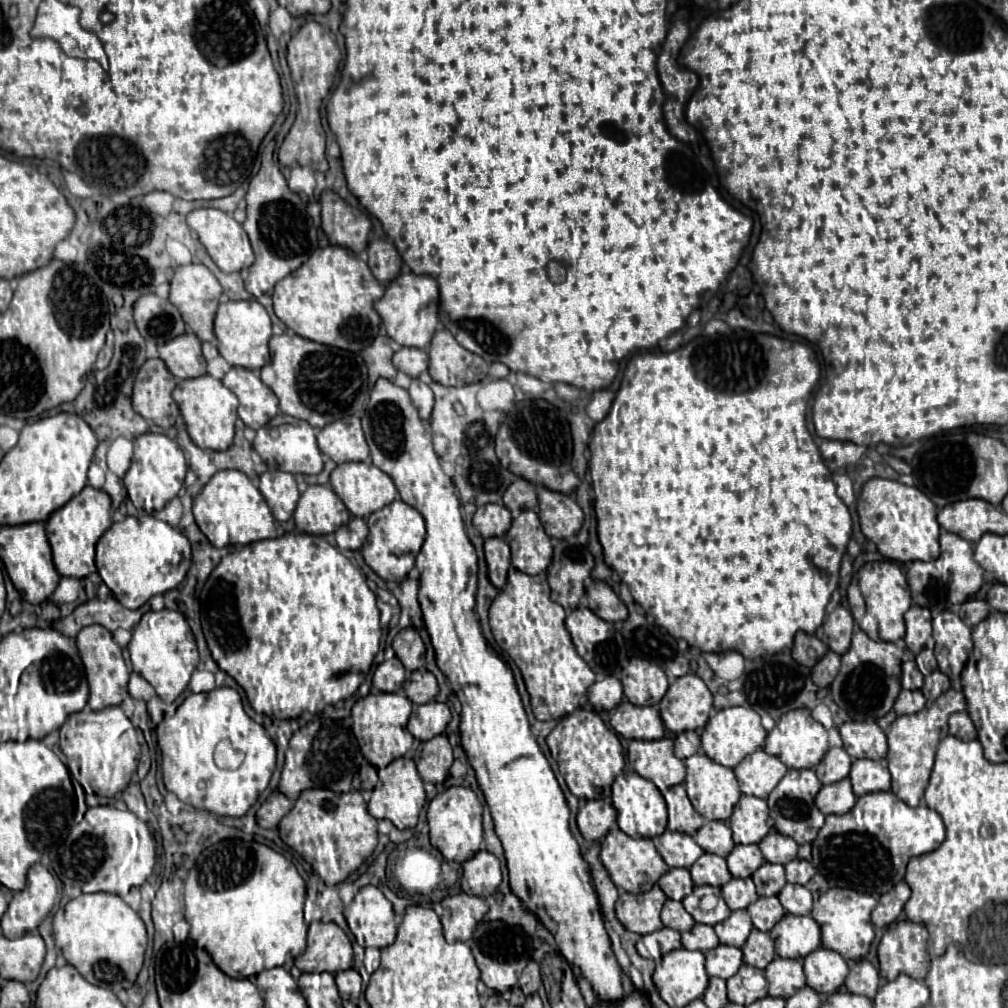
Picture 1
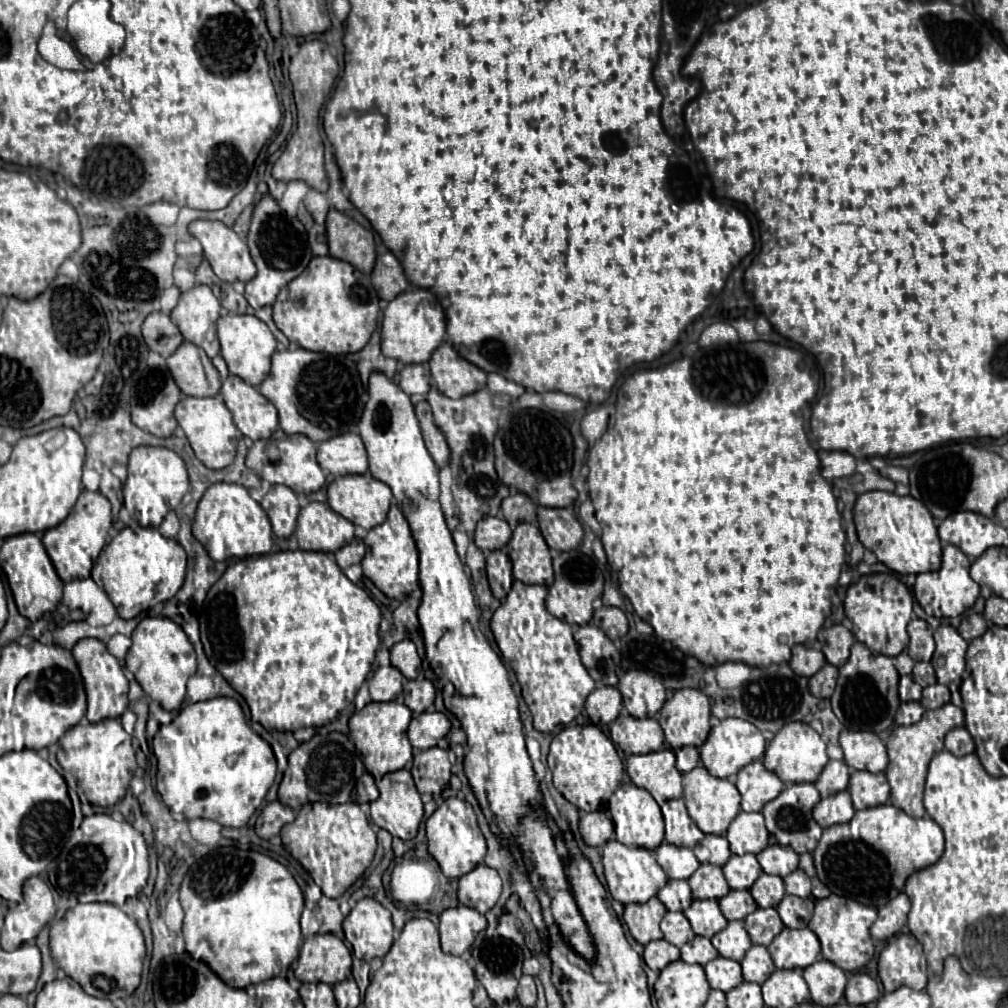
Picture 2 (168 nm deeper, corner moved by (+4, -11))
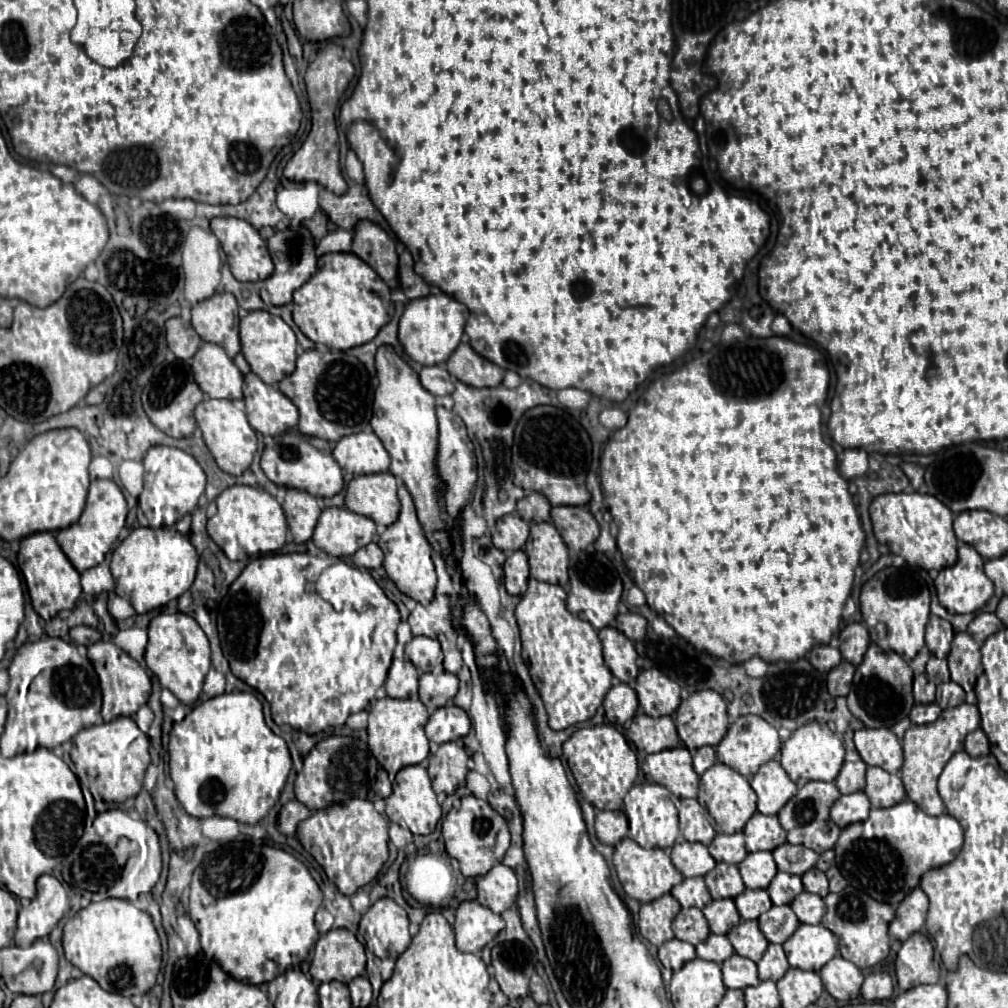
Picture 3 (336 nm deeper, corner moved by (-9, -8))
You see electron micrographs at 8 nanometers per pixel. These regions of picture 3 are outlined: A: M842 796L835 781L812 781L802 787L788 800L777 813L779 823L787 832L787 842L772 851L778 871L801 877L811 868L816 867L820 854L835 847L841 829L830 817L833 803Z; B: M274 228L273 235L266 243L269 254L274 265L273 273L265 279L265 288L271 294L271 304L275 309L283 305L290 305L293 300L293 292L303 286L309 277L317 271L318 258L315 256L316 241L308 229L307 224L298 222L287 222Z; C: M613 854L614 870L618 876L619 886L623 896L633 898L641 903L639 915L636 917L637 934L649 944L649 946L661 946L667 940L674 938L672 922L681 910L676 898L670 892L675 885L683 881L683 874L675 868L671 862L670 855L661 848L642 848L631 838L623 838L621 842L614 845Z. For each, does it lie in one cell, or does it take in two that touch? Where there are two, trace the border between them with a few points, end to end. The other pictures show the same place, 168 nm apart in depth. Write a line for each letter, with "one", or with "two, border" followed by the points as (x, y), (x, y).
A: two, border (787, 842), (804, 845), (819, 855)
B: one
C: two, border (669, 893), (664, 893), (655, 899), (641, 903)

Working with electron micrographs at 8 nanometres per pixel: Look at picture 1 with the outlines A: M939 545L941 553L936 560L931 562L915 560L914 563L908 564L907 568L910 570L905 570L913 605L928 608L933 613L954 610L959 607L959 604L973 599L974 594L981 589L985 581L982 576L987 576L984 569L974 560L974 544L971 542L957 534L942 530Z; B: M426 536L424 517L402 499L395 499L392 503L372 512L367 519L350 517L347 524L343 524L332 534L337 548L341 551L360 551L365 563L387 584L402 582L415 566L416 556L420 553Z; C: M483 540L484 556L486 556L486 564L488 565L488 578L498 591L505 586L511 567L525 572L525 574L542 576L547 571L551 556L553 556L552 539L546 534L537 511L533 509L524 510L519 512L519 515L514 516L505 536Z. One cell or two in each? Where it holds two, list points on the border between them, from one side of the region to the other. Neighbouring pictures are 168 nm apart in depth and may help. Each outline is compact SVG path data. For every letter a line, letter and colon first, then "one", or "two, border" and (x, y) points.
A: one
B: two, border (366, 519), (368, 533), (361, 544), (360, 551)
C: two, border (503, 537), (502, 539), (509, 547), (511, 566)

